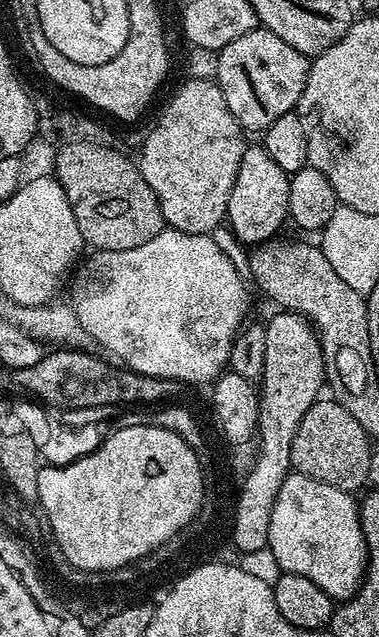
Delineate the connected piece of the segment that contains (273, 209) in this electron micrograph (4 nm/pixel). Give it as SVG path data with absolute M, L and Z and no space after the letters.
M261 145L247 146L244 157L240 157L240 169L236 169L236 185L232 185L232 193L228 197L226 219L228 227L242 243L253 244L255 241L269 241L279 234L282 222L287 222L288 189L290 175L272 157L268 157L266 148Z

